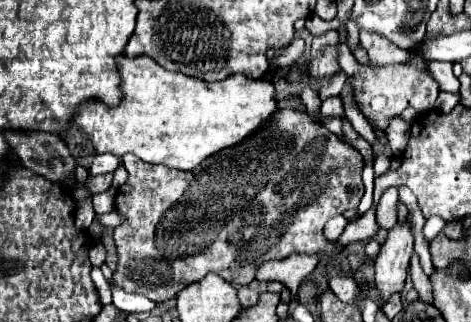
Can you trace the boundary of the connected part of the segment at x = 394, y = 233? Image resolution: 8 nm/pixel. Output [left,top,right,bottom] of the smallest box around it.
[375,217,413,301]

